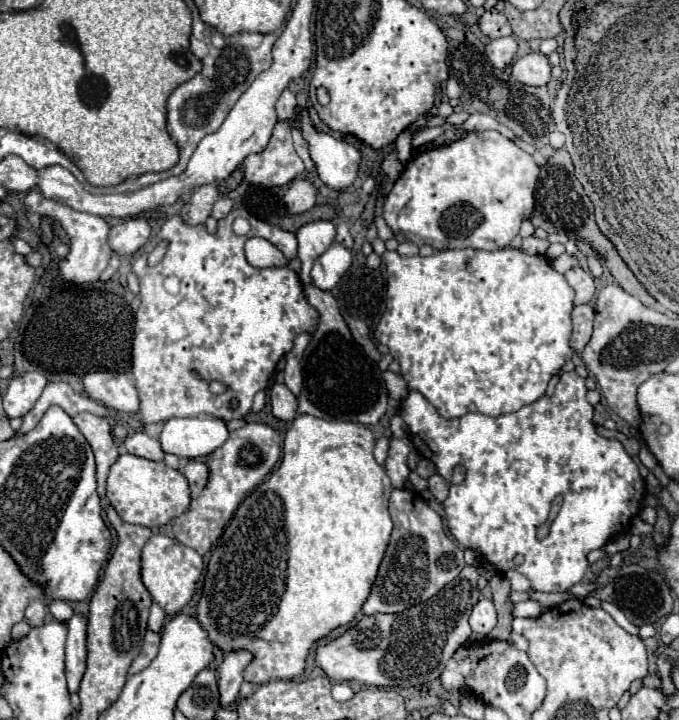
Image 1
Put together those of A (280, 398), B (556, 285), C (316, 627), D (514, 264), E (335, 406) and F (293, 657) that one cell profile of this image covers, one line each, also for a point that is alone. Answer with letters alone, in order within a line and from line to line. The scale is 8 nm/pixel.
A
B D
C F
E

